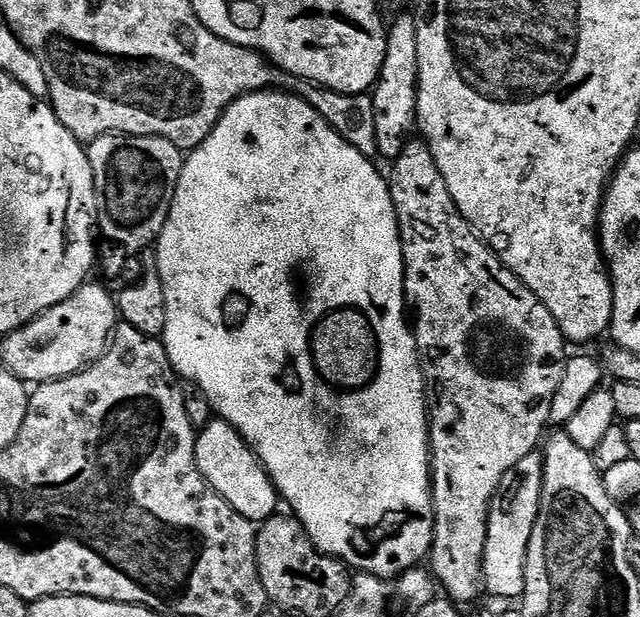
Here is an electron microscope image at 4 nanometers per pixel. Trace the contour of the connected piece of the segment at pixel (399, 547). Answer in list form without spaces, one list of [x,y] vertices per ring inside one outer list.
[[[277,89],[260,90],[257,94],[245,94],[237,98],[229,108],[222,113],[222,119],[216,124],[216,128],[195,150],[189,151],[188,157],[183,161],[180,180],[176,184],[176,192],[172,200],[172,208],[168,212],[168,220],[162,229],[162,235],[158,237],[156,251],[158,250],[158,263],[156,269],[160,280],[164,284],[164,304],[166,305],[166,327],[160,335],[164,343],[170,362],[174,365],[175,375],[179,379],[187,378],[190,384],[202,391],[202,395],[210,402],[211,411],[221,421],[232,424],[236,432],[254,450],[254,454],[262,461],[262,467],[268,472],[268,476],[274,482],[278,490],[279,499],[291,506],[293,517],[306,529],[306,534],[312,540],[312,544],[321,554],[329,558],[337,558],[345,562],[351,571],[363,574],[374,574],[378,578],[395,579],[408,570],[413,570],[419,565],[418,562],[430,553],[430,546],[434,542],[434,488],[432,485],[432,451],[430,448],[430,415],[428,413],[428,383],[426,373],[422,371],[422,360],[418,357],[418,341],[414,339],[414,331],[411,323],[406,323],[408,318],[408,299],[406,296],[406,265],[402,259],[402,233],[398,230],[398,217],[396,208],[392,204],[389,181],[380,171],[374,167],[371,159],[365,158],[348,140],[344,140],[332,129],[320,116],[316,108],[312,108],[304,99],[293,92],[279,92]]]

